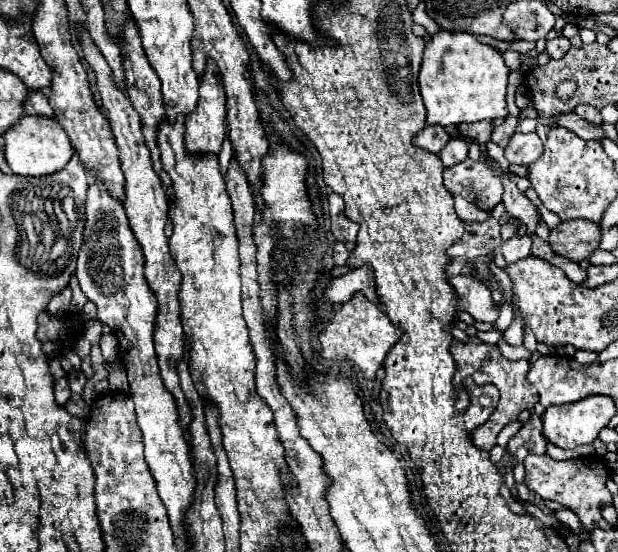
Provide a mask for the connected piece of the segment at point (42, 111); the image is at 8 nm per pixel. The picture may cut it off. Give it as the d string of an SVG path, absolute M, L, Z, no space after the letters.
M30 90L24 108L26 108L26 114L32 114L32 116L38 114L42 118L54 118L54 110L50 108L48 98L44 94L40 94L40 92L32 92Z

